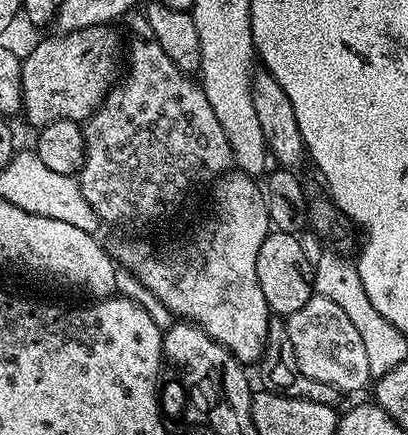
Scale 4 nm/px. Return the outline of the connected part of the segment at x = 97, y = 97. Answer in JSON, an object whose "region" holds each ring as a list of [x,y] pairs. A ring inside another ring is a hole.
{"region":[[[100,24],[67,32],[54,34],[51,40],[42,40],[30,53],[25,53],[22,62],[22,110],[34,130],[40,130],[57,120],[77,120],[85,122],[104,102],[104,98],[120,79],[120,69],[124,64],[124,40],[118,37],[117,27]]]}

